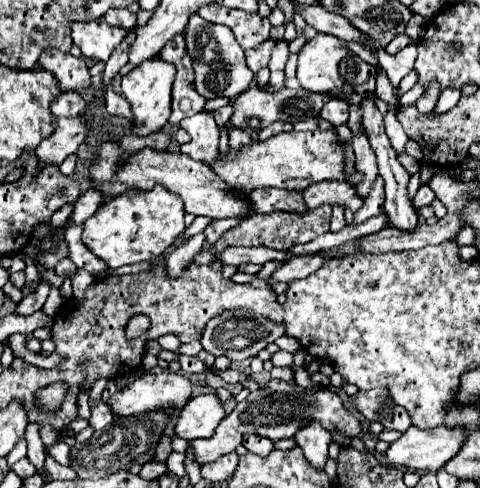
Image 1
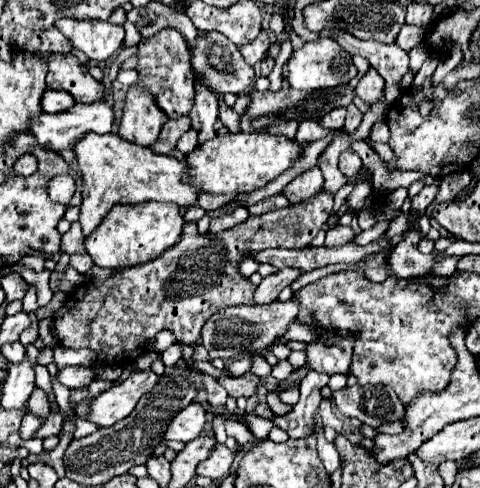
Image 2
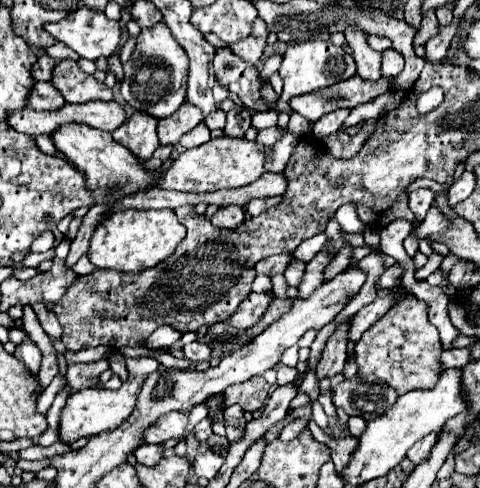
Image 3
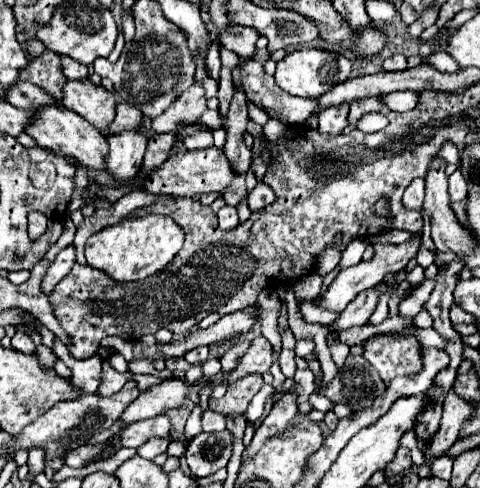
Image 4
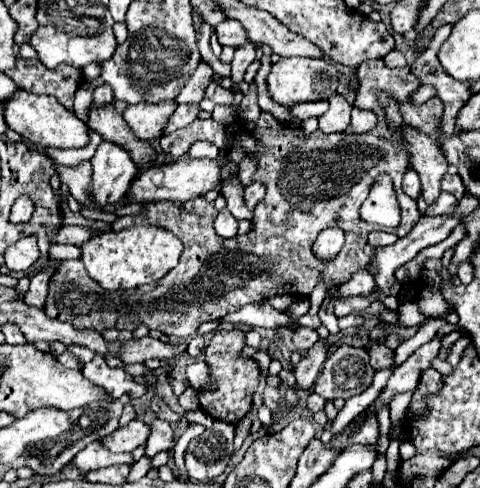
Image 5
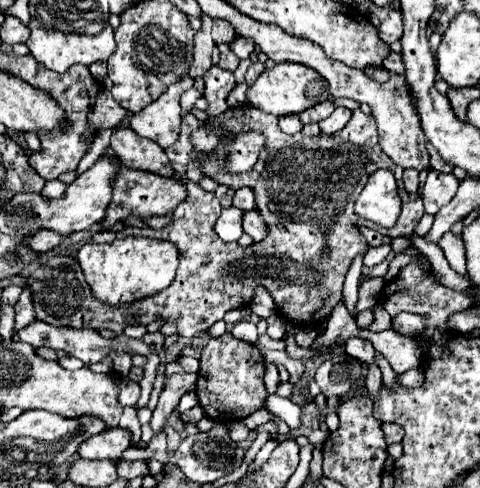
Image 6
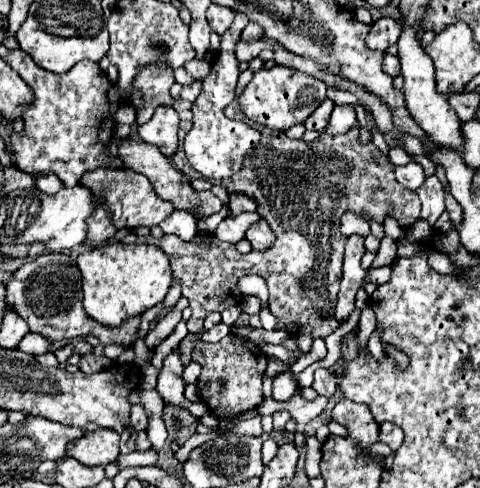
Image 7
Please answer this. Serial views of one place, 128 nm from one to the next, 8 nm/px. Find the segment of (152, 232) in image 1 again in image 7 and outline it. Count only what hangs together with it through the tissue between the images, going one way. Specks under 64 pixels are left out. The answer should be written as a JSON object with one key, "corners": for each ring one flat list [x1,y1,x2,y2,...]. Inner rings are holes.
{"corners":[[112,242,78,256,82,272,82,294,86,314,102,326,116,328,124,320,144,314,164,300,172,282,172,268,168,256,152,244,122,244]]}

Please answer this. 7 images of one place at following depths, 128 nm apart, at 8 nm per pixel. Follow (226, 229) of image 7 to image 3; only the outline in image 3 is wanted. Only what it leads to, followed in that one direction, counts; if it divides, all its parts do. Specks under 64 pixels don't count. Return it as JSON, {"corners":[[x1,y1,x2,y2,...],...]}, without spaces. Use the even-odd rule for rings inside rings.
{"corners":[[228,206,228,208,220,208,214,216,212,216,212,224,216,224,218,228,236,228,240,222,244,220,244,210,236,208,236,206]]}

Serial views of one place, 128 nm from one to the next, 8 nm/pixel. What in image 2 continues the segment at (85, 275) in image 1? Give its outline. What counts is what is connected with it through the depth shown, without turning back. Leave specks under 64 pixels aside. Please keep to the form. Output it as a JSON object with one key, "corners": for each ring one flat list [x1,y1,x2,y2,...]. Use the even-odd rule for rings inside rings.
{"corners":[[74,254,70,256,69,265,78,271,80,274,84,275,88,270,94,265,92,258,89,254]]}

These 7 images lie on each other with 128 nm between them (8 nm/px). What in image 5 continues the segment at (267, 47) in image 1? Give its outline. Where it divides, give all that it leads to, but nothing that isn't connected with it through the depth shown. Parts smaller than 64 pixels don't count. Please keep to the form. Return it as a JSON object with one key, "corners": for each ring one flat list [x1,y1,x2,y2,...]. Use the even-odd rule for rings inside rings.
{"corners":[[224,20,224,22,216,24,214,30,216,30,218,42,220,42,222,46,238,48,238,46,242,46,242,44,248,42,246,32,244,32,244,28,238,24,238,20]]}

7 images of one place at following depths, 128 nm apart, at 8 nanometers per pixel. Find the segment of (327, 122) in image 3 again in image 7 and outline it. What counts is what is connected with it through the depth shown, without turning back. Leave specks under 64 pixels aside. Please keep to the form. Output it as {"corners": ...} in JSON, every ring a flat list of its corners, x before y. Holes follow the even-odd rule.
{"corners":[[334,106,330,124,326,126,326,134,330,134,330,136,344,134,344,132,352,130,356,124,358,124,358,120,356,120,354,106]]}

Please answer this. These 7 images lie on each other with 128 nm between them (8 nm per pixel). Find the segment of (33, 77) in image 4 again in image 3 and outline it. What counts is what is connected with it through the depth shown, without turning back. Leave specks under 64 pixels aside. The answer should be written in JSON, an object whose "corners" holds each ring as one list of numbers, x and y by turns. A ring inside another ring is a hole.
{"corners":[[44,54,32,66,32,76,36,76,36,80,50,80,52,78,52,70,56,68,56,64,58,64,58,60,54,60,54,58]]}

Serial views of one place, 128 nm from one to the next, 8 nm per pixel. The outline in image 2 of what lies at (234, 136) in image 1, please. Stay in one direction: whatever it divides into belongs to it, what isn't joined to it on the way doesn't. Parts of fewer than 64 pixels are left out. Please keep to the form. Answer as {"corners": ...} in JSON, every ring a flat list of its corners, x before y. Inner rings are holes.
{"corners":[[220,98,220,120,224,122,224,126,230,132,238,132,240,130,240,116,230,106,226,106,226,102,222,98]]}

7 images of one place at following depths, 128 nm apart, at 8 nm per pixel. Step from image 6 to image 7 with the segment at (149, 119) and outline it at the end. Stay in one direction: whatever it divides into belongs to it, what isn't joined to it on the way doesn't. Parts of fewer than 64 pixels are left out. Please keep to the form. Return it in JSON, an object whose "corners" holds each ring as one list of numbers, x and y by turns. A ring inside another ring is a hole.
{"corners":[[192,60,184,68,190,76,198,76,198,80,202,80,210,72,210,62,208,60],[172,106,156,108,150,122,138,126,138,134,144,142,154,144,164,156,174,156,178,150,178,124,180,118]]}

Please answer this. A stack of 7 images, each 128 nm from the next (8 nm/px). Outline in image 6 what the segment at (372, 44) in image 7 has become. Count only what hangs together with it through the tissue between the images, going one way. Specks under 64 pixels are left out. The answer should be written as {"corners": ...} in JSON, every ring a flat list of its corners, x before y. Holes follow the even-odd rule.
{"corners":[[390,10,388,16,378,24,378,36,380,40,384,40,384,44,392,44,396,40,400,40,402,36,402,14,400,10]]}

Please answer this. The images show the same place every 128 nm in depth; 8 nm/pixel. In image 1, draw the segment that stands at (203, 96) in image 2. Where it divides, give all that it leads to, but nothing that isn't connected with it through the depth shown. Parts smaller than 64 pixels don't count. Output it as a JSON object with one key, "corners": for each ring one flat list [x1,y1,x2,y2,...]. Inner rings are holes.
{"corners":[[202,110,196,116,182,120,180,126,192,136,188,144,180,146,180,152,192,156,192,160,212,164,218,154,218,136,220,136,220,128,216,126,212,112]]}

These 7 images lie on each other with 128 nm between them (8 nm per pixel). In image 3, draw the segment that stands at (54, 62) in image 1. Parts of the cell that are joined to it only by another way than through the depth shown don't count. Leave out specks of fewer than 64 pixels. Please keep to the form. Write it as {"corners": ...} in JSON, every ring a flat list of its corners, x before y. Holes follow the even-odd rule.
{"corners":[[62,60,52,76,52,84,60,90,68,104,84,104,90,100,112,100,112,90,88,76,72,60]]}

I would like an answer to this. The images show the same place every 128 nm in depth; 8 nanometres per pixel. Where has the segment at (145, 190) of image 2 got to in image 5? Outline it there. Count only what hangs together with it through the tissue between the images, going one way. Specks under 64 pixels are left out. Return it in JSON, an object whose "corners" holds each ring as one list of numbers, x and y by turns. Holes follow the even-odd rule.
{"corners":[[26,90,14,92,4,104,4,120,8,120,8,128,18,132,24,140,38,144,40,148,82,148,88,144,88,126,78,120,72,112,68,112,54,96,32,94],[54,266,46,268,46,270,40,270,30,278,30,290,22,298,24,304,36,306,36,308,44,306,44,300,46,300,46,294,48,294,48,282,50,282,50,276,52,276,52,268]]}

